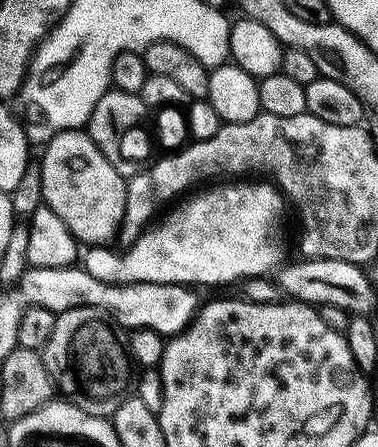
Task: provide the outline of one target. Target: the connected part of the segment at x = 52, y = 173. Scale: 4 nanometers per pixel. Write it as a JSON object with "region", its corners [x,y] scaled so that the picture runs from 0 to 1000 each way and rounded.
{"region":[[[172,289],[167,298],[151,298],[132,315],[124,315],[111,342],[111,374],[106,389],[111,396],[111,447],[119,459],[159,490],[169,490],[169,508],[190,517],[196,537],[228,553],[259,553],[288,530],[299,532],[312,519],[312,506],[323,499],[328,481],[328,454],[333,452],[333,407],[331,394],[320,396],[315,371],[296,367],[243,320],[238,300],[204,289]]]}

